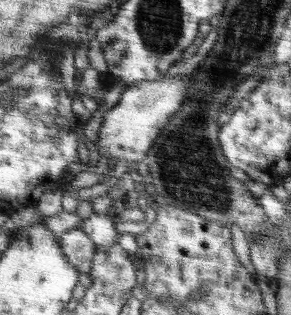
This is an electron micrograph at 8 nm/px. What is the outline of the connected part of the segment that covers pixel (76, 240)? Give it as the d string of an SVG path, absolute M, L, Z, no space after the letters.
M81 224L65 232L60 237L60 248L66 255L68 263L74 266L79 273L88 275L94 258L95 244L81 229Z

